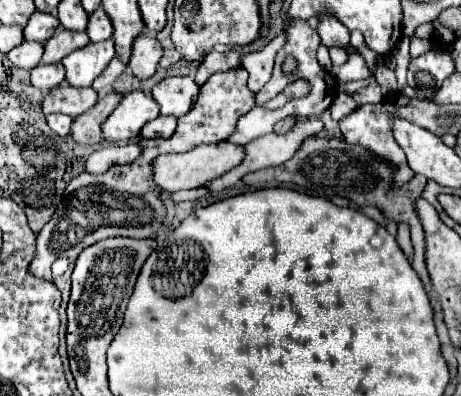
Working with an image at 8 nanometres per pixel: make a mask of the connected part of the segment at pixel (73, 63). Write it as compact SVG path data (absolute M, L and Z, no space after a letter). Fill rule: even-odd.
M113 41L89 43L81 51L75 51L63 59L63 67L67 69L67 81L73 87L91 87L91 83L103 73L107 63L115 57Z

